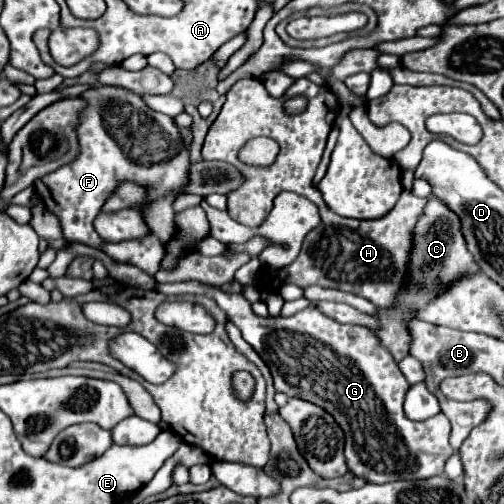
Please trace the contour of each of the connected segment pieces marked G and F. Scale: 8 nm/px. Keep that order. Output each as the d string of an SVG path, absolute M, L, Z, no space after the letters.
M199 282L159 284L157 290L167 296L213 296L229 320L239 326L243 338L267 362L277 392L321 406L343 428L345 458L351 474L371 484L421 480L443 474L445 460L453 454L449 444L451 424L445 414L437 414L425 422L405 418L403 398L409 384L373 330L357 324L339 324L317 310L317 306L307 306L289 318L261 318L251 310L251 302L243 294L227 294Z
M97 86L87 90L87 94L81 98L87 100L87 108L81 114L77 128L81 146L79 158L39 178L35 182L35 194L43 200L47 210L59 218L59 226L67 242L81 242L103 250L113 260L135 264L153 276L163 260L163 244L153 230L149 230L143 240L107 242L95 232L93 220L121 182L135 182L147 190L147 196L133 204L141 216L145 216L143 208L147 204L167 196L169 192L181 192L181 188L185 188L189 182L189 146L185 144L181 130L171 116L153 112L133 92L111 86Z

